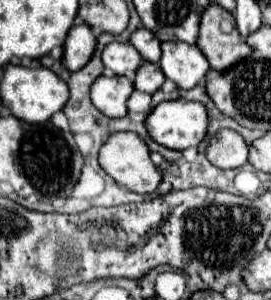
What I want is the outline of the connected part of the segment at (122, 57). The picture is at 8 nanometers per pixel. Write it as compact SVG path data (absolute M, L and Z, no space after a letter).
M110 42L110 44L102 50L102 62L104 62L104 66L110 68L114 74L132 76L132 74L136 72L136 68L140 66L140 54L136 52L136 48L132 48L132 44Z

